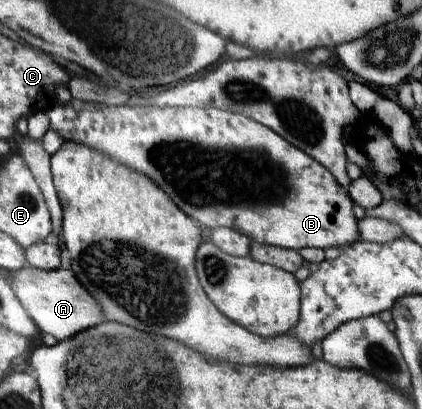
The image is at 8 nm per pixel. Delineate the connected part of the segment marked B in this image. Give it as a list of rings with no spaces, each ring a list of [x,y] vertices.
[[[72,98],[66,104],[54,101],[50,110],[44,112],[48,116],[50,128],[56,130],[64,141],[72,140],[80,144],[86,144],[88,148],[94,148],[102,154],[106,154],[108,158],[116,160],[118,164],[150,178],[182,212],[185,212],[190,218],[193,218],[197,223],[204,224],[208,228],[228,227],[237,230],[247,236],[252,241],[259,242],[265,245],[274,245],[277,247],[300,250],[300,248],[317,248],[324,250],[325,248],[335,247],[338,249],[344,246],[355,245],[356,242],[362,241],[360,234],[358,234],[358,219],[352,212],[354,202],[350,200],[347,189],[342,188],[336,178],[322,166],[314,157],[308,156],[303,150],[292,146],[286,142],[282,136],[276,134],[274,130],[270,130],[263,124],[250,120],[243,114],[234,114],[227,110],[220,110],[219,108],[198,108],[198,107],[166,107],[154,108],[150,106],[94,106],[94,104],[84,104],[80,100]]]

